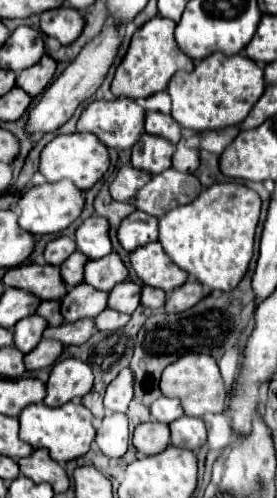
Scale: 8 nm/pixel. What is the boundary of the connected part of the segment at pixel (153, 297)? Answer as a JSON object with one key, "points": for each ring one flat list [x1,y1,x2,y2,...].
{"points":[[144,286,142,288,142,304,148,306,148,308,162,308,168,300,168,294,164,290,158,290,158,288,152,288,152,286]]}

